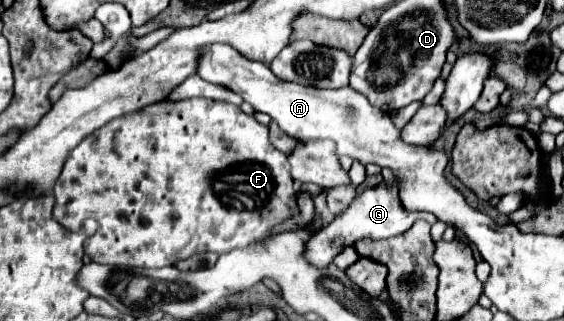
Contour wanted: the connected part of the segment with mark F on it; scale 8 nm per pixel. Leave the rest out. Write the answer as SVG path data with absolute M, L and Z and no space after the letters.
M187 99L187 101L159 101L153 105L147 105L145 109L139 109L135 113L129 113L125 117L119 117L117 121L109 121L109 125L103 125L101 129L93 131L89 137L85 137L67 157L63 171L55 183L55 207L53 207L53 219L65 229L77 231L77 227L83 223L83 219L91 217L99 223L99 229L85 241L83 249L85 255L89 255L91 261L113 265L113 267L139 267L139 269L159 269L165 265L173 265L179 259L187 259L195 253L203 251L215 251L215 253L229 253L233 249L243 249L261 237L265 237L271 227L283 223L297 211L295 203L295 191L293 191L293 179L289 175L289 163L285 161L285 153L277 151L269 141L269 129L261 123L257 123L251 115L245 115L239 107L211 101L211 99Z

